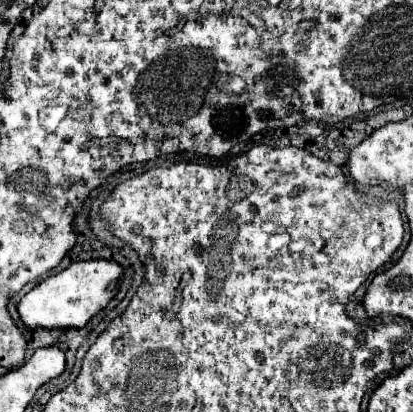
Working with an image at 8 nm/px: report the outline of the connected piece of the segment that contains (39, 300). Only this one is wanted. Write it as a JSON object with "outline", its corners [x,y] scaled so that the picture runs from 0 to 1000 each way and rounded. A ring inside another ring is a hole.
{"outline":[[[271,629],[184,633],[155,658],[111,672],[73,711],[63,711],[44,735],[44,760],[73,799],[92,794],[194,799],[281,721],[295,672],[300,672],[300,648]]]}

